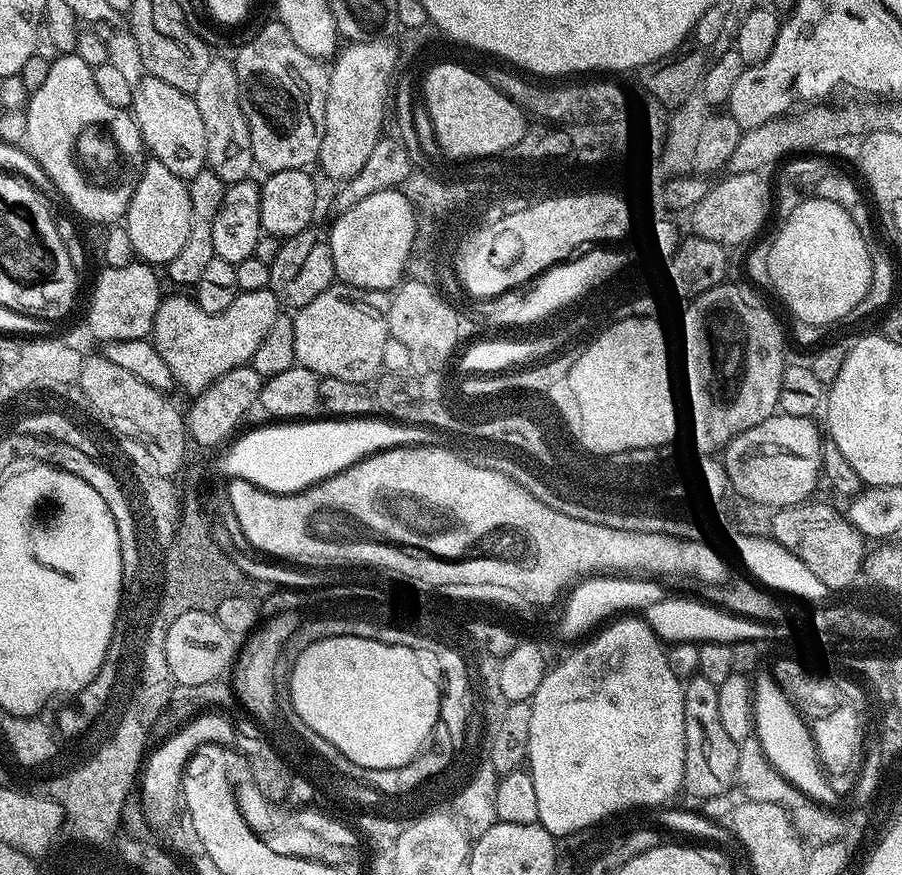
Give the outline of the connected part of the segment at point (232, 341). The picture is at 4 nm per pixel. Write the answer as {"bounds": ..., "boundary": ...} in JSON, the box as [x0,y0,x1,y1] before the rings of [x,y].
{"bounds":[150,287,278,394],"boundary":[[[269,287],[241,292],[234,298],[234,302],[230,302],[230,306],[226,306],[226,310],[218,314],[206,314],[206,310],[196,305],[195,299],[165,295],[154,314],[150,339],[158,354],[162,356],[162,362],[166,362],[166,366],[170,368],[170,374],[176,379],[177,385],[181,389],[184,387],[188,394],[195,394],[206,390],[210,382],[214,382],[231,368],[247,365],[277,315],[278,305]]]}

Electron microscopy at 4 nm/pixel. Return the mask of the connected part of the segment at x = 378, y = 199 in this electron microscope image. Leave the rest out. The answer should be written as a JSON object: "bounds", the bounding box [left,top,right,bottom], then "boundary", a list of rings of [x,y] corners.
{"bounds":[326,188,418,294],"boundary":[[[387,188],[381,192],[372,192],[366,198],[349,203],[348,208],[332,224],[332,229],[326,233],[326,241],[329,256],[332,259],[335,279],[341,285],[349,288],[362,288],[369,293],[377,294],[383,288],[391,289],[401,283],[402,277],[406,272],[406,265],[410,257],[404,252],[404,248],[409,245],[409,234],[418,232],[418,218],[414,211],[411,200],[404,193],[395,188]]]}

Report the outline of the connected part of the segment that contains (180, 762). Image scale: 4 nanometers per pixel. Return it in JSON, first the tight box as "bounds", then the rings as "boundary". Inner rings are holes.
{"bounds":[138,712,236,832],"boundary":[[[208,712],[205,716],[196,714],[185,726],[162,741],[147,753],[138,777],[138,796],[140,792],[140,808],[144,811],[144,820],[156,832],[169,831],[173,827],[174,812],[182,808],[182,793],[180,783],[184,780],[184,767],[188,759],[202,746],[217,744],[219,748],[227,749],[234,743],[236,732],[232,724],[224,716],[216,712]]]}

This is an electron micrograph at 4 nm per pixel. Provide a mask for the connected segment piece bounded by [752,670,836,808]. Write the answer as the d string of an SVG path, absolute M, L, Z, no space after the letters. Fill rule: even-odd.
M757 671L753 681L753 725L754 732L768 760L809 800L833 808L836 804L835 790L832 785L824 785L817 774L817 762L812 762L810 752L811 732L807 723L795 710L788 697L780 691L779 685L766 671Z

